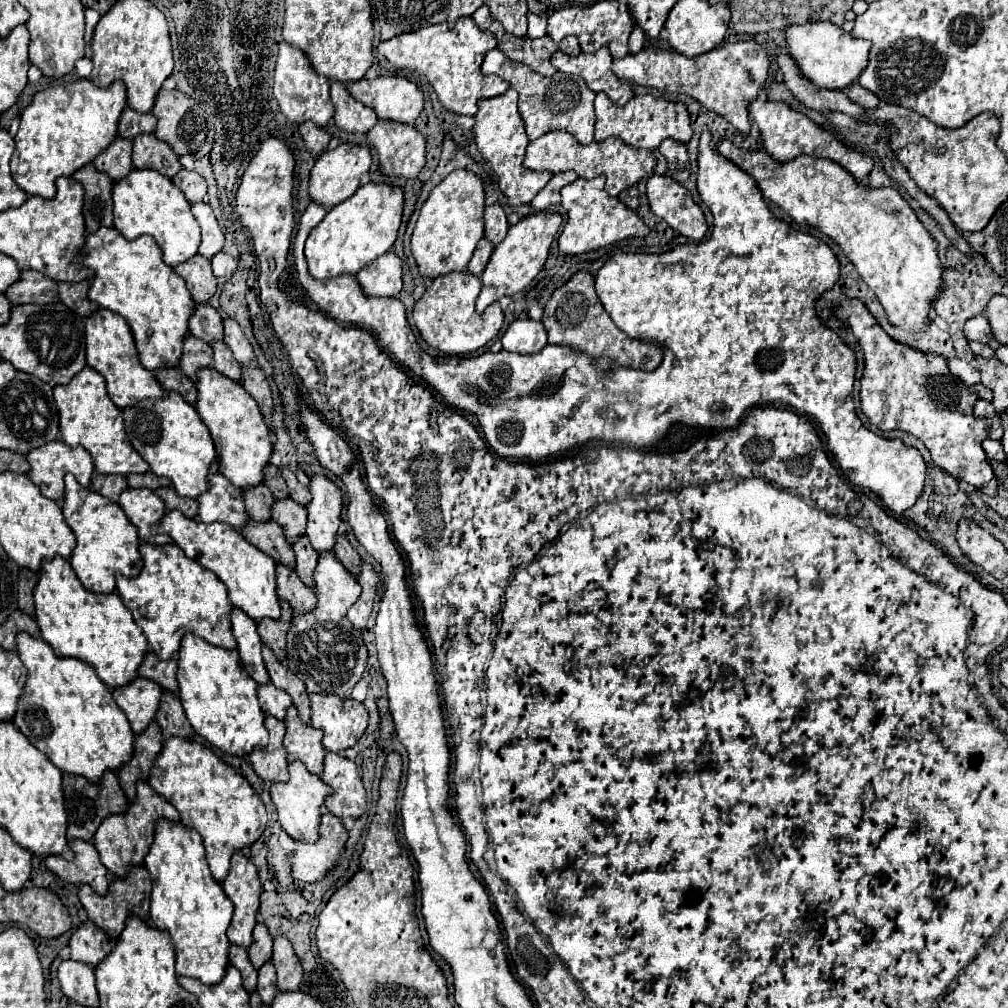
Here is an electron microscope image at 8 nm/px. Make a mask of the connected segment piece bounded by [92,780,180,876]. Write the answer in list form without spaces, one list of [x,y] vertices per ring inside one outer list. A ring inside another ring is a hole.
[[[138,782],[136,784],[136,798],[128,804],[126,812],[122,814],[112,814],[108,816],[96,830],[94,834],[94,848],[100,854],[102,864],[116,876],[124,876],[126,870],[132,864],[144,864],[144,856],[150,848],[152,842],[152,834],[154,834],[154,824],[158,818],[168,818],[168,820],[180,820],[178,810],[166,800],[162,798],[158,792],[152,790],[152,786],[148,782]]]

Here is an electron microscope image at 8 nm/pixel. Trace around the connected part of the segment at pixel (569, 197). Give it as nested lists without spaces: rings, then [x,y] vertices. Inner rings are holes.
[[[596,176],[592,180],[578,178],[576,182],[564,186],[560,190],[562,194],[562,206],[568,214],[568,222],[558,238],[558,250],[560,254],[586,254],[594,252],[598,248],[616,244],[626,238],[646,238],[648,236],[648,226],[638,218],[634,210],[624,206],[618,198],[612,198],[604,190],[606,176]]]

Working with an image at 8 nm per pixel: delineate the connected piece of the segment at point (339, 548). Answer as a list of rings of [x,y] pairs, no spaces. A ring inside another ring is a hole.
[[[344,534],[336,536],[336,546],[334,546],[334,556],[344,564],[344,568],[358,576],[358,564],[360,564],[360,556],[356,552],[356,548],[348,542],[348,538]]]

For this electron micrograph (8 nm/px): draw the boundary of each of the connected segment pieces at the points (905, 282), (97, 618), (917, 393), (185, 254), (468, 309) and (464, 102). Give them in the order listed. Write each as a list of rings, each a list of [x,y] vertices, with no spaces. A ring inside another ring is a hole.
[[[722,138],[718,142],[716,150],[718,150],[718,154],[722,154],[726,160],[730,160],[732,164],[736,164],[742,170],[744,170],[744,162],[746,162],[746,174],[750,174],[756,180],[756,184],[760,186],[760,192],[766,200],[778,204],[798,224],[808,222],[808,226],[822,228],[822,232],[826,236],[830,236],[834,242],[838,242],[838,246],[848,256],[848,260],[856,266],[860,278],[870,286],[870,290],[874,290],[882,308],[886,310],[888,320],[894,326],[904,328],[908,332],[922,330],[922,326],[928,322],[930,300],[940,290],[942,264],[936,254],[936,240],[928,234],[928,230],[918,220],[916,212],[910,208],[910,204],[900,196],[900,192],[896,188],[866,188],[866,186],[858,184],[842,166],[834,164],[832,160],[822,160],[822,158],[814,158],[814,156],[800,156],[798,160],[778,164],[762,150],[748,152],[748,150],[734,146],[734,142],[730,138]]]
[[[54,556],[52,560],[42,562],[34,586],[34,604],[34,618],[40,634],[58,656],[74,656],[88,662],[108,686],[122,686],[136,678],[148,642],[116,592],[98,594],[86,590],[82,582],[78,582],[70,562],[62,556]]]
[[[860,298],[844,300],[832,306],[832,312],[858,338],[864,352],[864,374],[860,380],[862,412],[880,430],[902,430],[914,434],[930,450],[932,460],[956,480],[964,480],[988,496],[996,494],[998,480],[982,450],[982,440],[988,438],[988,418],[974,414],[978,400],[976,392],[960,382],[940,354],[922,352],[890,338],[876,318],[868,312]]]
[[[134,168],[126,178],[120,178],[112,186],[114,198],[114,226],[128,238],[134,240],[142,234],[152,236],[164,252],[164,262],[176,266],[192,258],[200,242],[200,226],[190,212],[190,204],[184,194],[172,184],[170,178],[154,170]]]
[[[482,238],[474,250],[474,256],[468,264],[470,272],[458,272],[458,274],[446,274],[446,278],[436,278],[432,282],[430,288],[426,288],[424,296],[416,302],[412,318],[414,324],[420,332],[420,336],[424,338],[426,344],[430,344],[432,348],[444,352],[444,354],[468,354],[474,352],[482,346],[486,346],[490,340],[496,338],[498,328],[504,322],[504,314],[500,310],[500,304],[490,304],[486,308],[484,314],[478,314],[474,308],[476,296],[480,292],[480,274],[484,272],[488,258],[492,254],[492,244]]]
[[[460,18],[456,28],[448,28],[448,24],[442,22],[378,44],[378,52],[396,68],[410,68],[426,76],[446,110],[466,116],[476,114],[478,100],[496,98],[508,90],[508,84],[502,78],[484,76],[480,72],[484,54],[492,48],[496,48],[496,38],[482,32],[472,18]]]

